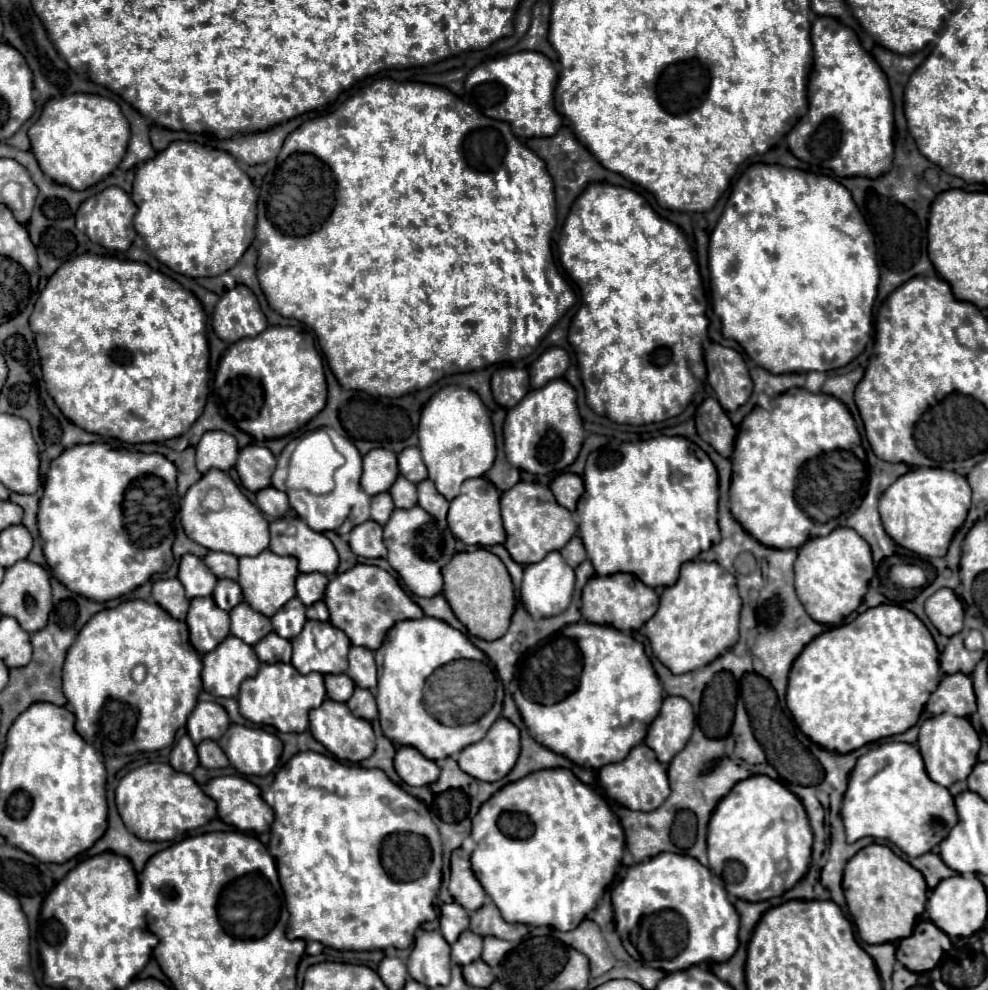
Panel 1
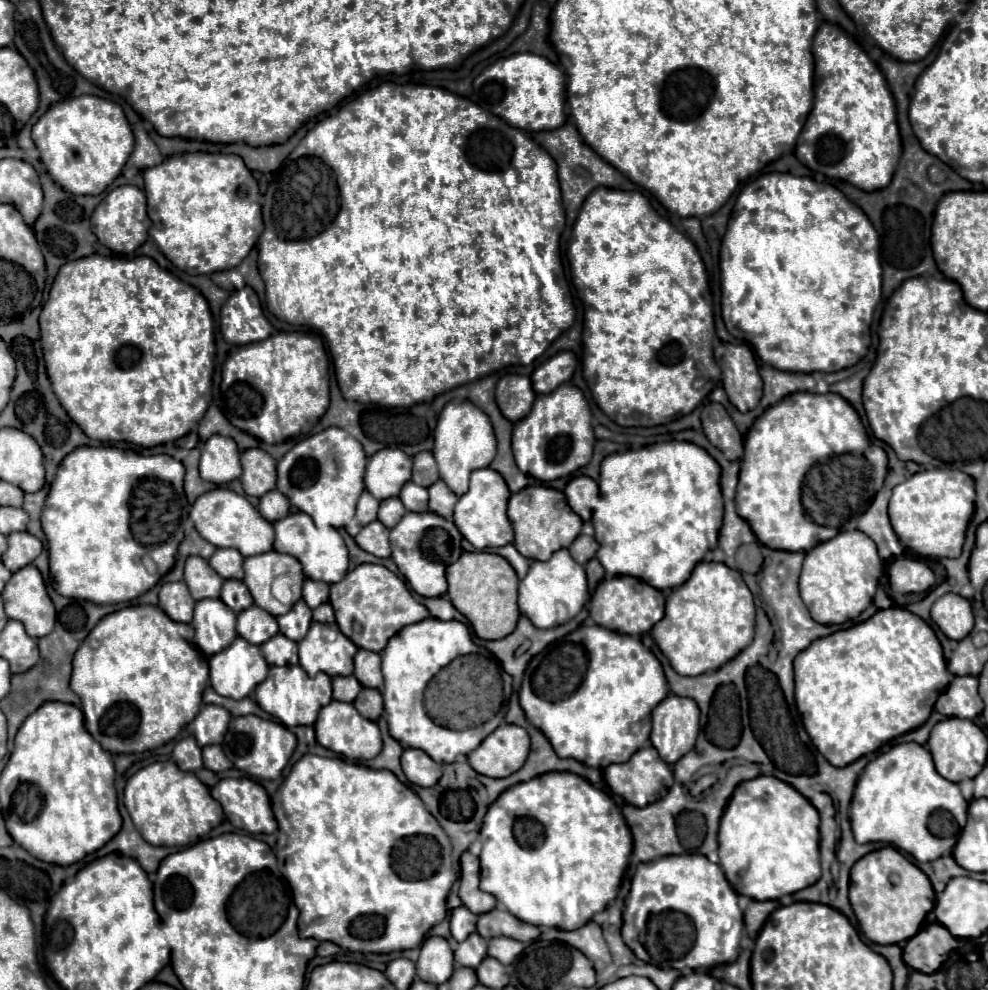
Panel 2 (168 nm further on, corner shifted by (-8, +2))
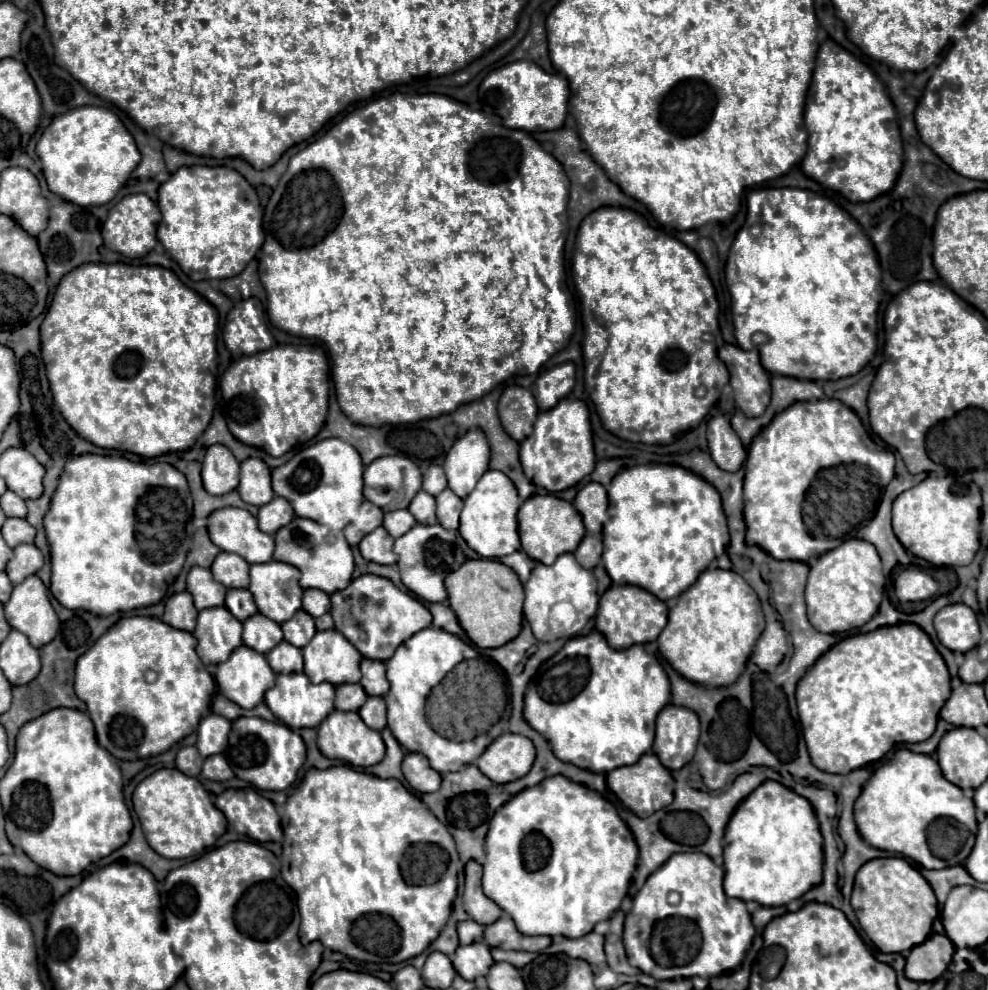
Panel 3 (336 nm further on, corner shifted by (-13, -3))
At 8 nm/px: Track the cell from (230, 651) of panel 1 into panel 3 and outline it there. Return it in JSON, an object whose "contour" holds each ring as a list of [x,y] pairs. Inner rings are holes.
{"contour":[[[241,645],[231,657],[217,665],[217,689],[229,701],[243,709],[251,709],[263,701],[263,693],[275,685],[275,673],[265,655]]]}

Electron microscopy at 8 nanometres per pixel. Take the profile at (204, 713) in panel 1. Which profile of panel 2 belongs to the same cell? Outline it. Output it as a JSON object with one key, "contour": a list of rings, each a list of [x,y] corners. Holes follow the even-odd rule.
{"contour":[[[214,704],[202,706],[202,710],[192,722],[192,730],[194,730],[194,738],[198,740],[198,746],[204,748],[208,744],[220,744],[224,740],[230,718],[232,718],[230,712],[222,706],[214,706]]]}

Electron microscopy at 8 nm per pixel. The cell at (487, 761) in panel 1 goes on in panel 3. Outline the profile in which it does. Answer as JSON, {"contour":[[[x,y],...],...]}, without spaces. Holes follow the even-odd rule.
{"contour":[[[503,733],[485,749],[475,765],[495,784],[505,784],[525,777],[533,767],[533,761],[535,747],[527,737]]]}

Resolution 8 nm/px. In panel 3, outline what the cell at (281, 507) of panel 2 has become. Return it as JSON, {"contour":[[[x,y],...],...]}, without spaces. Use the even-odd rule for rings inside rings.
{"contour":[[[275,497],[267,505],[263,505],[259,509],[259,515],[257,515],[259,529],[265,531],[265,533],[271,533],[271,535],[277,529],[281,529],[283,525],[289,525],[293,517],[295,517],[295,513],[293,513],[289,501],[283,499],[283,497]]]}

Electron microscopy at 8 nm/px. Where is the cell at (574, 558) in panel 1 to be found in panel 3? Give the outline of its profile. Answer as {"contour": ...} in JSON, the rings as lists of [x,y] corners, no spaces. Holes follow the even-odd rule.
{"contour":[[[585,535],[573,555],[575,555],[575,559],[577,559],[585,569],[593,569],[593,567],[599,563],[601,555],[603,555],[603,543],[601,543],[599,537]]]}

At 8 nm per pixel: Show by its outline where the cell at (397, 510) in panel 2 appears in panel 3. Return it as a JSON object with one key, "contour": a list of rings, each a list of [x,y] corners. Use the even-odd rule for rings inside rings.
{"contour":[[[397,509],[397,511],[389,511],[385,513],[383,519],[383,527],[387,529],[387,533],[391,537],[401,537],[403,533],[407,533],[407,529],[411,529],[411,525],[415,525],[415,517],[411,517],[411,513],[407,509]]]}

